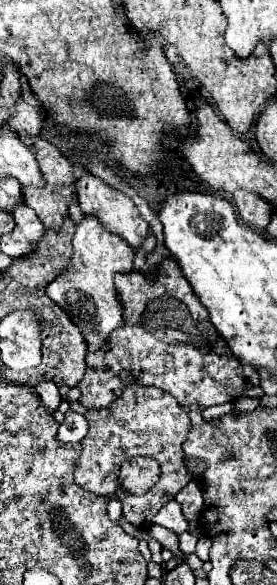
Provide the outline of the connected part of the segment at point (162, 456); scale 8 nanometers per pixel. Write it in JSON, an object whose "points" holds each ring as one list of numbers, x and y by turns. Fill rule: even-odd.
{"points":[[132,385,132,387,126,387,120,399,116,399,110,407,86,409,84,417,90,421,90,431,80,441,82,455,76,459,74,481,82,489,92,491,96,495,118,497,122,503,124,519,128,519,132,525,140,529,150,527,154,515,168,501,172,501,184,485,192,481,192,475,184,465,184,453,182,453,182,441,192,429,192,423,186,411,176,403,176,399,172,399,172,395,166,395,166,391,160,391,160,387],[132,455,148,455,160,463,162,477,146,495,118,493,120,463]]}

